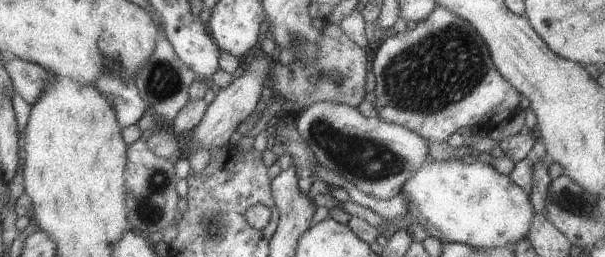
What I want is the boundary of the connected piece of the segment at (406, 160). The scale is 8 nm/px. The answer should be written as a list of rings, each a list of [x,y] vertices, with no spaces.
[[[318,101],[299,114],[294,127],[309,146],[317,165],[335,172],[369,197],[390,199],[400,191],[403,182],[427,160],[429,146],[421,136],[378,117],[363,117],[357,108]]]

